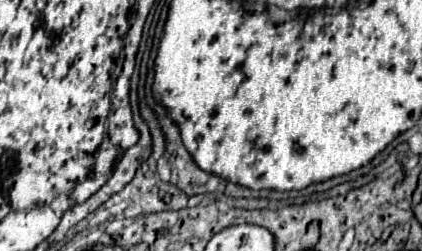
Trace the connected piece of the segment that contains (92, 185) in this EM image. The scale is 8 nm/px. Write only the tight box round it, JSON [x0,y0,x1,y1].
[71,175,107,204]

